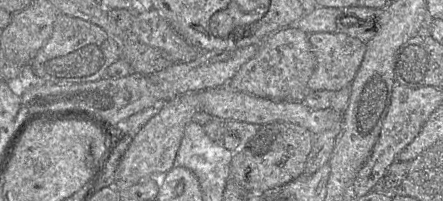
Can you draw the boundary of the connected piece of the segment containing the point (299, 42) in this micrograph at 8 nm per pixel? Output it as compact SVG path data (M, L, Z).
M295 24L266 36L259 44L257 54L242 65L226 86L276 102L302 102L312 91L308 88L308 81L315 67L316 57L309 42L309 35Z

